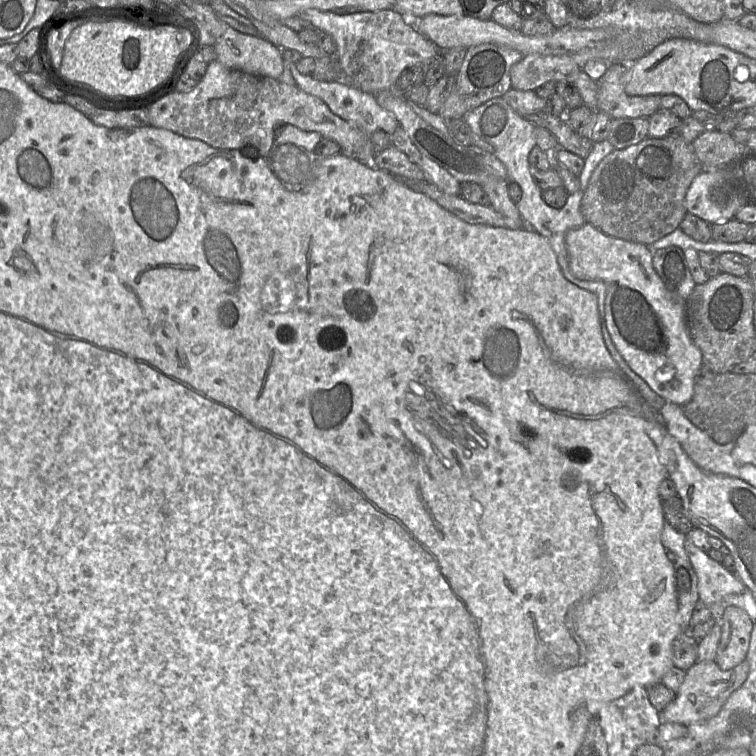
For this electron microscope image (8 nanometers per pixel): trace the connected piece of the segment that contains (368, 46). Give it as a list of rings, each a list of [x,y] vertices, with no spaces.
[[[307,9],[297,17],[333,38],[336,45],[335,58],[344,73],[344,81],[373,95],[384,90],[394,90],[395,82],[403,70],[426,66],[442,53],[433,42],[416,30],[410,20],[395,10],[336,14]]]

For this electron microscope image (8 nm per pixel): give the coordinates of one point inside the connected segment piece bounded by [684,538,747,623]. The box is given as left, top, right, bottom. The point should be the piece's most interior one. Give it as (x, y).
(715, 582)

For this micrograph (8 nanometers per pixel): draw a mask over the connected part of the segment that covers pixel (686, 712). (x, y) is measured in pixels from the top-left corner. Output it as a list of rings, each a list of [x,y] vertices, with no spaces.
[[[747,659],[726,671],[720,669],[715,661],[697,661],[686,671],[686,677],[676,693],[675,699],[660,712],[662,722],[678,723],[688,727],[715,717],[731,694],[743,685],[748,672]]]

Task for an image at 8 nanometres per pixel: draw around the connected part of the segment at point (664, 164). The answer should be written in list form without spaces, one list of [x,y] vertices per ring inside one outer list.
[[[680,135],[647,137],[637,144],[615,149],[601,160],[583,192],[581,213],[586,222],[609,236],[651,245],[679,227],[688,213],[685,206],[686,193],[693,179],[703,170],[692,143]]]

